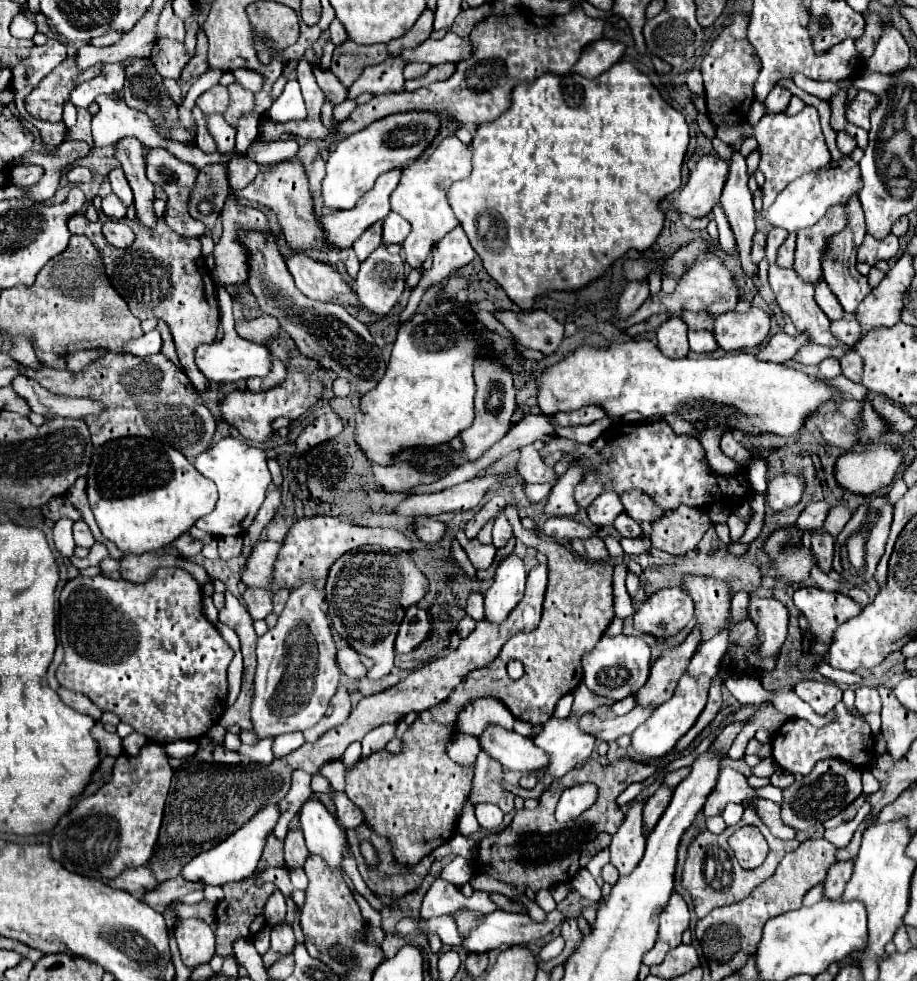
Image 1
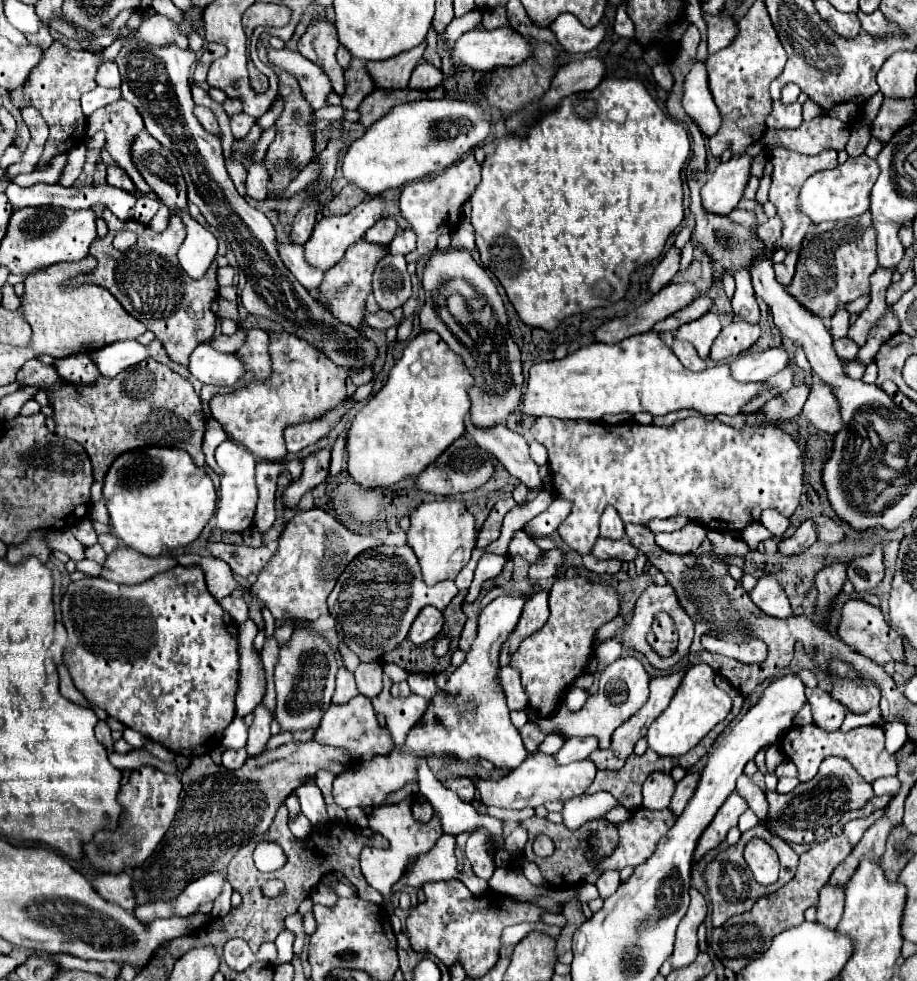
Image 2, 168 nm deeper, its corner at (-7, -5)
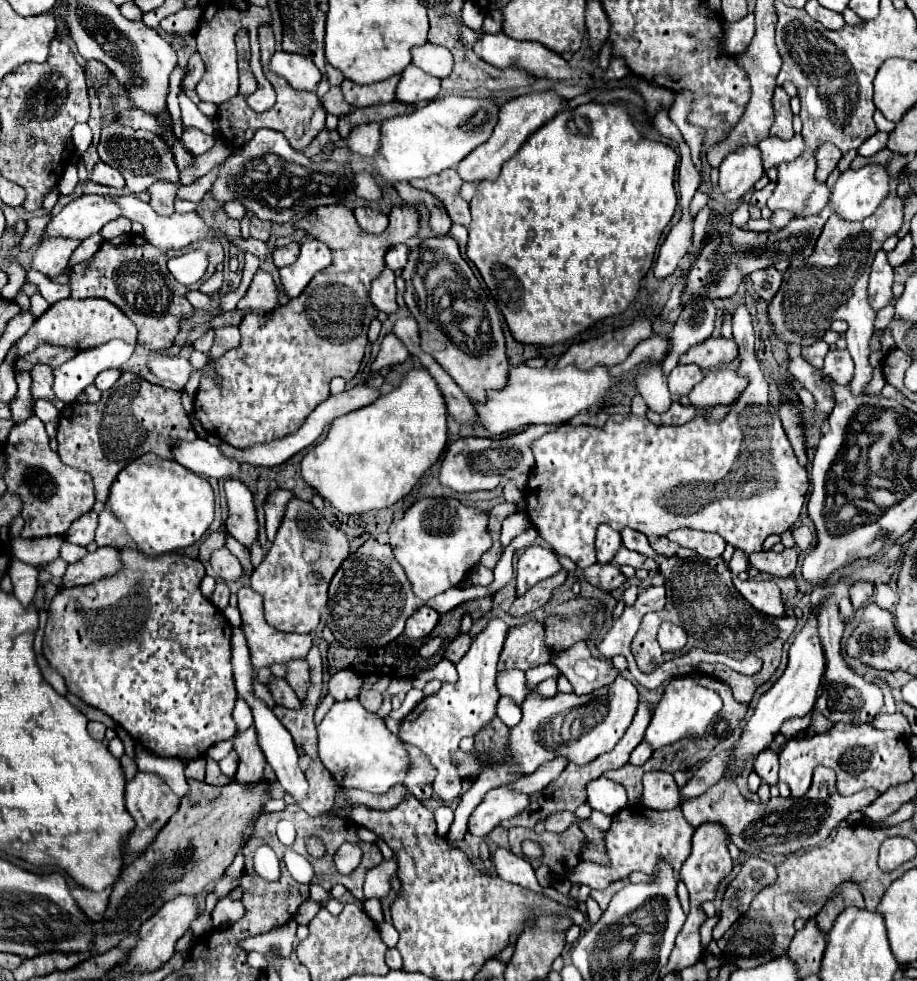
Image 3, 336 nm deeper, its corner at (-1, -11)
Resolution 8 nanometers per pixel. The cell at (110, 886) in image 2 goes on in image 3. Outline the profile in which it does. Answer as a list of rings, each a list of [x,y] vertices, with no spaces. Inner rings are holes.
[[[73,885],[71,887],[71,895],[75,895],[77,905],[87,913],[89,919],[93,921],[101,921],[109,903],[109,895],[111,895],[111,887],[105,887],[103,891],[91,891],[85,889],[81,885]]]

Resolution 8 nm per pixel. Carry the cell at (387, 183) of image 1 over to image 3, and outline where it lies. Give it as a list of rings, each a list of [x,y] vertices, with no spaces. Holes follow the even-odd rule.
[[[311,237],[305,239],[297,261],[279,271],[283,289],[291,297],[299,297],[307,287],[307,283],[315,277],[315,273],[323,271],[329,265],[331,265],[331,249],[325,247],[325,243],[321,243],[319,239]]]

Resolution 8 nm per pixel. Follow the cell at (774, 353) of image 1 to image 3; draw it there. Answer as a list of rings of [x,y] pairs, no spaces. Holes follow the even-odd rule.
[[[719,367],[715,371],[709,371],[687,397],[697,407],[711,407],[719,403],[727,405],[733,403],[745,391],[745,385],[747,379],[743,379],[737,369]]]

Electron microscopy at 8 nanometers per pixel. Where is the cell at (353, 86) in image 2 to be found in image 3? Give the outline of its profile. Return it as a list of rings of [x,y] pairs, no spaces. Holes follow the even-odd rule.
[[[335,85],[335,87],[331,87],[329,89],[329,93],[323,97],[323,107],[325,107],[325,111],[327,113],[333,113],[333,115],[337,115],[337,117],[343,117],[343,115],[347,115],[353,107],[343,99],[343,93],[341,93],[341,87],[339,85]]]

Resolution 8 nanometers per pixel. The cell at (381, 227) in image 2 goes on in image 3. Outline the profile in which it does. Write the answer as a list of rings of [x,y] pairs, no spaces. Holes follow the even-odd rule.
[[[357,207],[355,209],[355,219],[363,231],[369,231],[371,235],[379,235],[387,229],[387,215],[373,211],[369,207]]]

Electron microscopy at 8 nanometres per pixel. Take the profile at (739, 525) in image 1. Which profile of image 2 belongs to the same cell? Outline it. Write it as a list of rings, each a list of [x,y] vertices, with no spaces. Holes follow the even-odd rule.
[[[753,523],[753,525],[749,525],[749,527],[741,533],[741,537],[743,537],[743,541],[749,545],[751,551],[757,551],[757,545],[763,543],[763,541],[767,541],[767,539],[771,539],[773,535],[771,535],[761,523]]]

